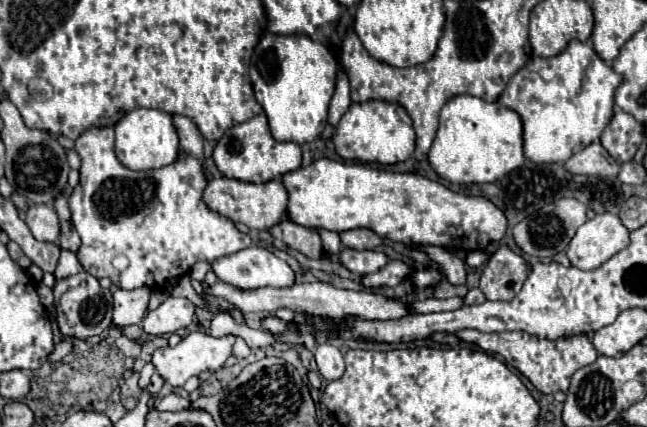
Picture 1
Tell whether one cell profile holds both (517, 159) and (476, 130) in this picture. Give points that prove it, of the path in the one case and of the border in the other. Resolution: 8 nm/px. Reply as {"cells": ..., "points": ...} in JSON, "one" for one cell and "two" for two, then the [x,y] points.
{"cells":"one","points":[[513,139]]}

